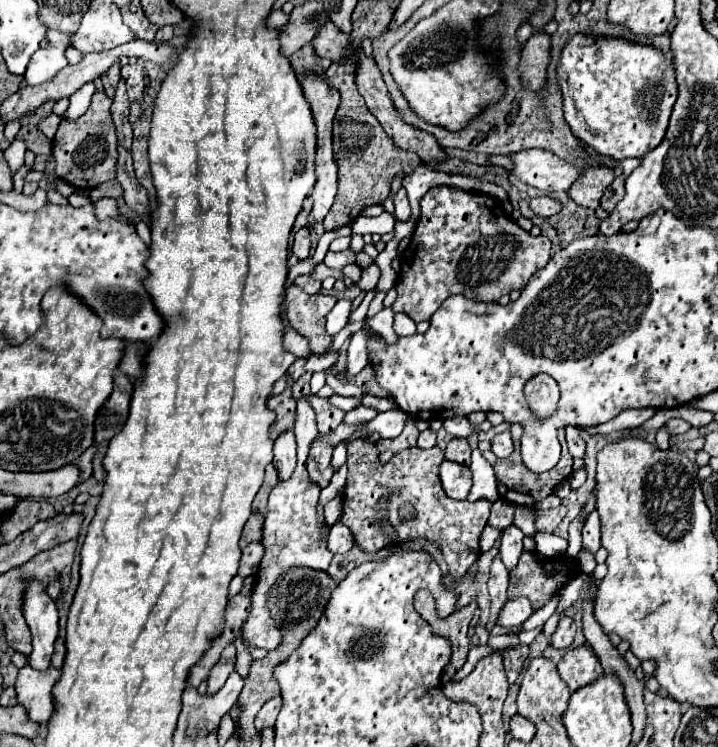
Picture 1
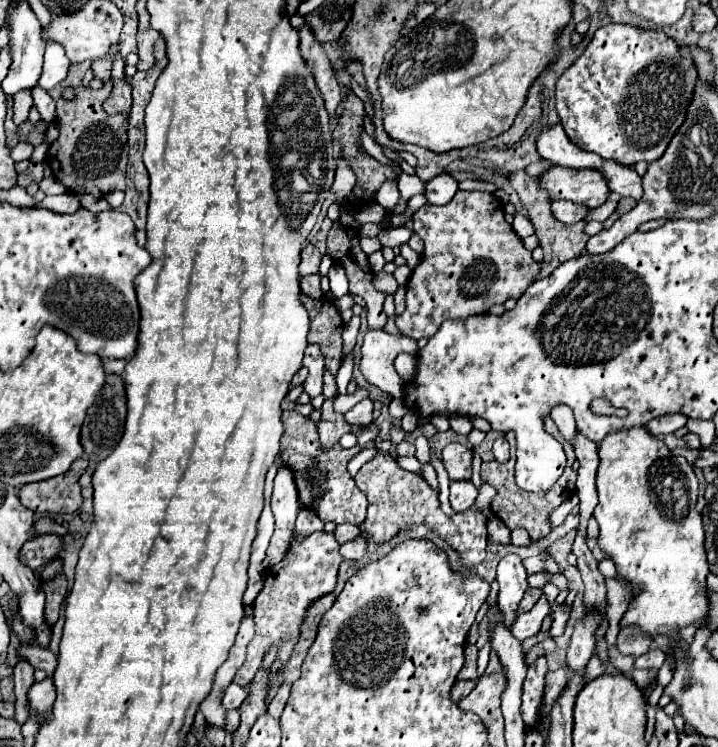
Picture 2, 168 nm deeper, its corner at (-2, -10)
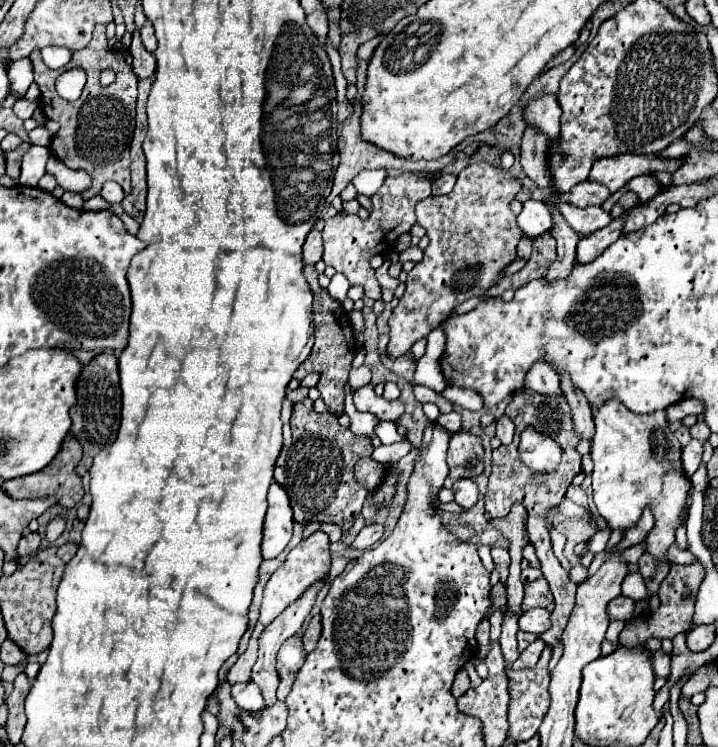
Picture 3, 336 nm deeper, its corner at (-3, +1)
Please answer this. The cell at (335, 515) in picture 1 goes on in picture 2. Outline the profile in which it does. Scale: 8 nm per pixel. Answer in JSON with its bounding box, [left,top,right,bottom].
[334,523,360,545]

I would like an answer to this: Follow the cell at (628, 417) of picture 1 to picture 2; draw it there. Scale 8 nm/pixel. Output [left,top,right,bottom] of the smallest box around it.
[646,413,688,435]

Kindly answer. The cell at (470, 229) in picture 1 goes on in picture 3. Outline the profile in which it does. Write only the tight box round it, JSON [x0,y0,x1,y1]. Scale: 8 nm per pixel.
[387,162,523,360]

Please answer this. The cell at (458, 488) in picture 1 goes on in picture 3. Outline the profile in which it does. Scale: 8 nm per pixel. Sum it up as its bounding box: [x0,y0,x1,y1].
[453,480,479,510]

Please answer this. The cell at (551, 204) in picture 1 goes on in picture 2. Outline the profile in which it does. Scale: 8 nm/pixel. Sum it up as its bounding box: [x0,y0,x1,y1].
[552,201,586,225]

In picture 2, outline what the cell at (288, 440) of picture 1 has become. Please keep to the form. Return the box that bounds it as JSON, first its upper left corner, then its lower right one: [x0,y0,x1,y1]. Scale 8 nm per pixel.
[264,465,300,567]

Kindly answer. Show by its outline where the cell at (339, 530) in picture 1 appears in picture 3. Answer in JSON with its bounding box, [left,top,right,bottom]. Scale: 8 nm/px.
[353,524,385,548]

